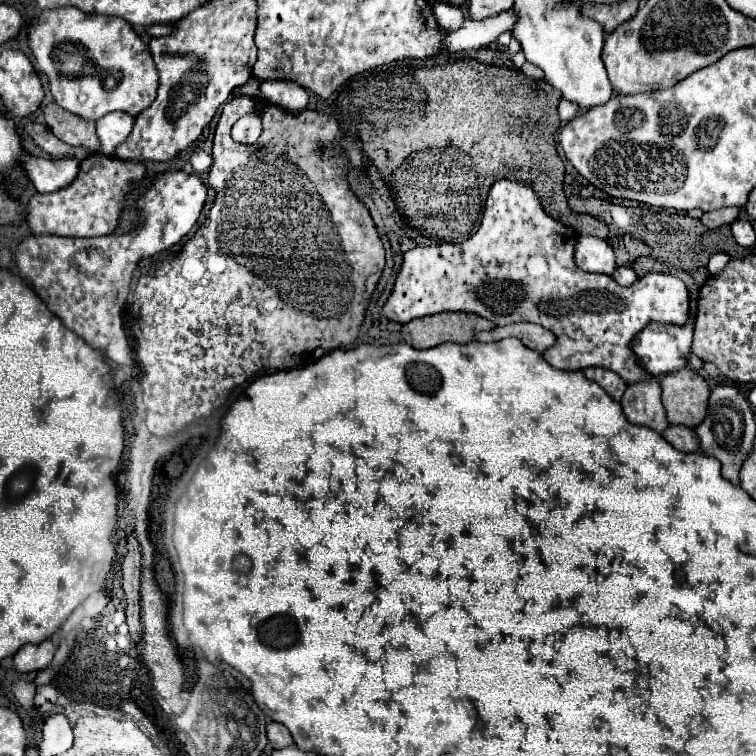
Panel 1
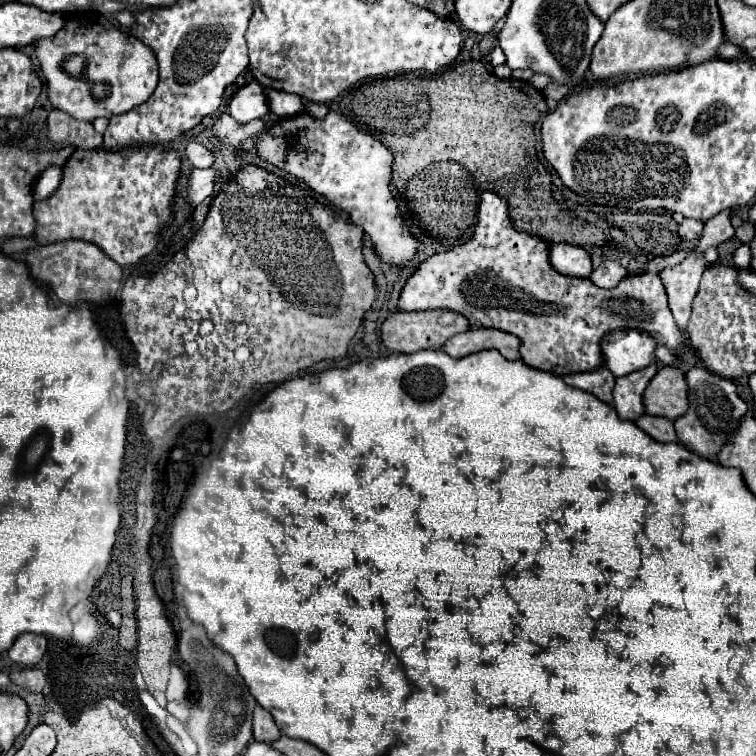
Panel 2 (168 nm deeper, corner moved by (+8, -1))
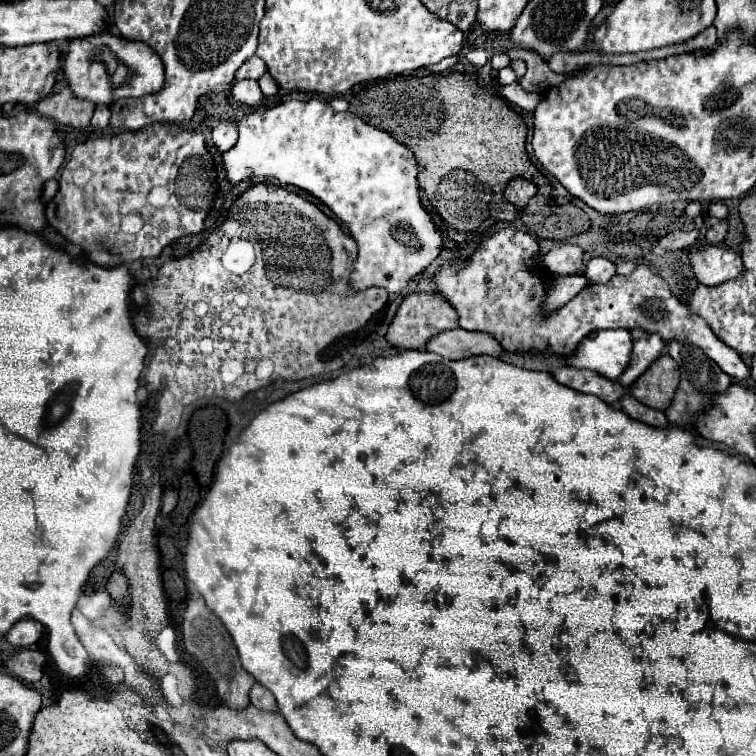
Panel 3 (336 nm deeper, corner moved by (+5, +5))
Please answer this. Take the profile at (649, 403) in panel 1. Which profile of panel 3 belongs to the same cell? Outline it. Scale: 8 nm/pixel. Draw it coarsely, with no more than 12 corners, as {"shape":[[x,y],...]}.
{"shape":[[656,332],[634,340],[620,384],[630,386],[660,356],[664,340]]}

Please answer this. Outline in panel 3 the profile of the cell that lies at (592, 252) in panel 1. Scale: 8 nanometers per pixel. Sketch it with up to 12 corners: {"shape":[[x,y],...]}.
{"shape":[[556,246],[544,256],[552,274],[582,270],[582,248]]}

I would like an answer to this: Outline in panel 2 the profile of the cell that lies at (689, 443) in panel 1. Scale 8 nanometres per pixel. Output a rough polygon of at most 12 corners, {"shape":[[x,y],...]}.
{"shape":[[641,416],[635,422],[657,442],[677,442],[671,420]]}

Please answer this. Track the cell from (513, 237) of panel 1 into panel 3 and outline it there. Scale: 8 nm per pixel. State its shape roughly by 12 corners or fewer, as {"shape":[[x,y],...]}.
{"shape":[[500,230],[434,282],[460,328],[504,350],[570,356],[600,328],[734,354],[644,264],[544,316],[552,274],[530,234]]}

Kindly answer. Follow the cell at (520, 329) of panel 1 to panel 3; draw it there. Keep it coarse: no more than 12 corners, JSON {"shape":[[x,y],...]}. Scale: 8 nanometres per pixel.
{"shape":[[462,328],[436,334],[426,344],[448,360],[496,356],[490,334]]}

